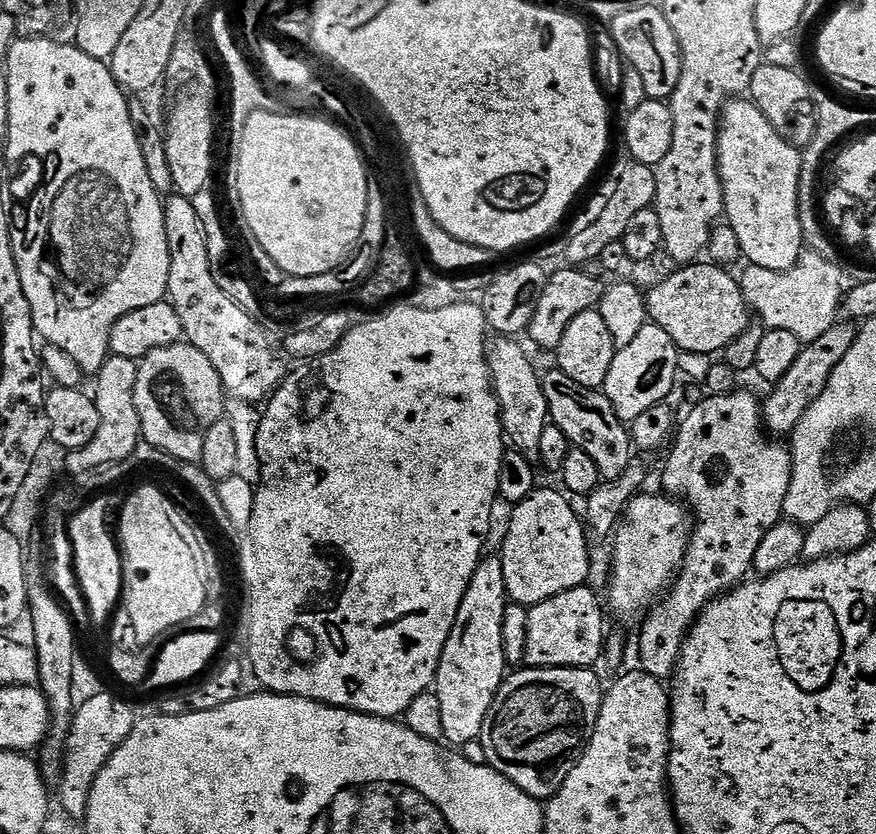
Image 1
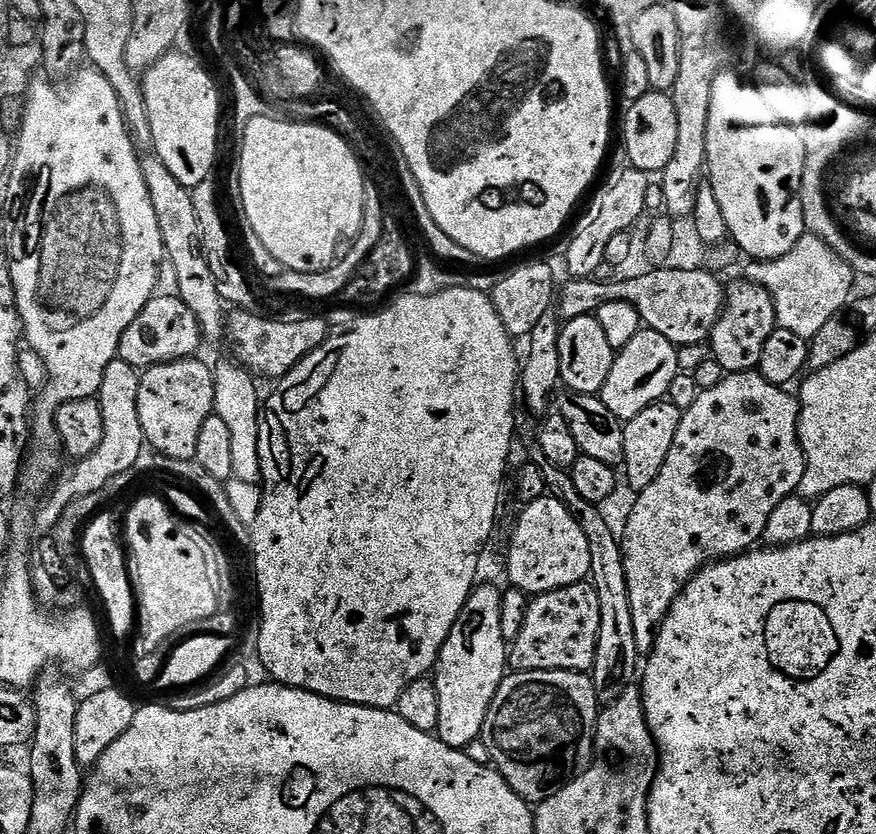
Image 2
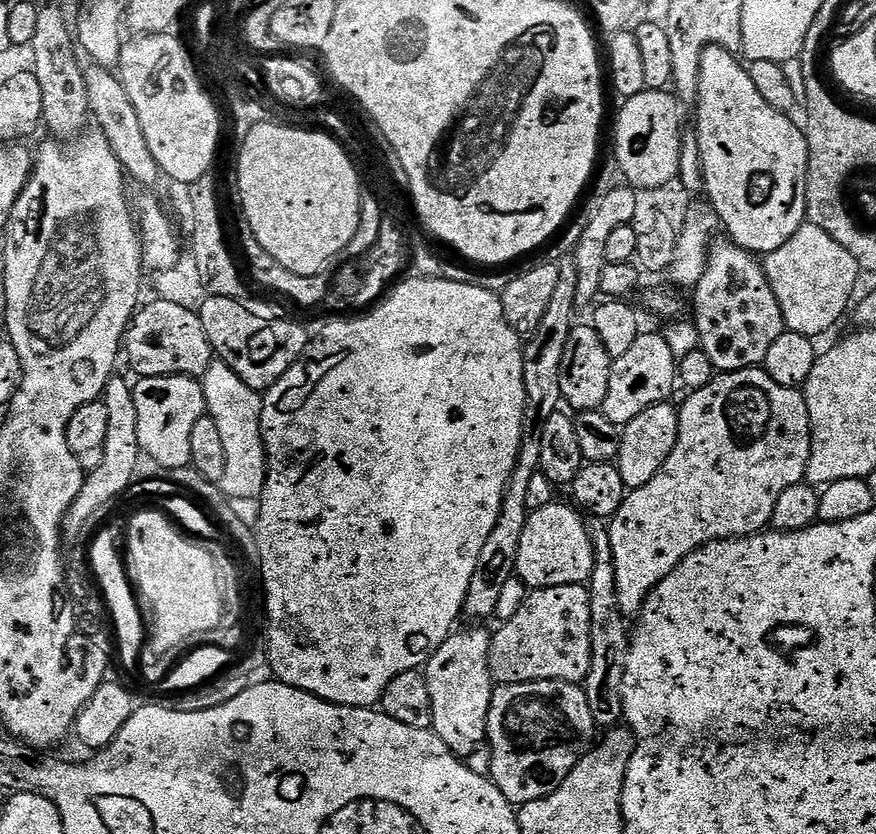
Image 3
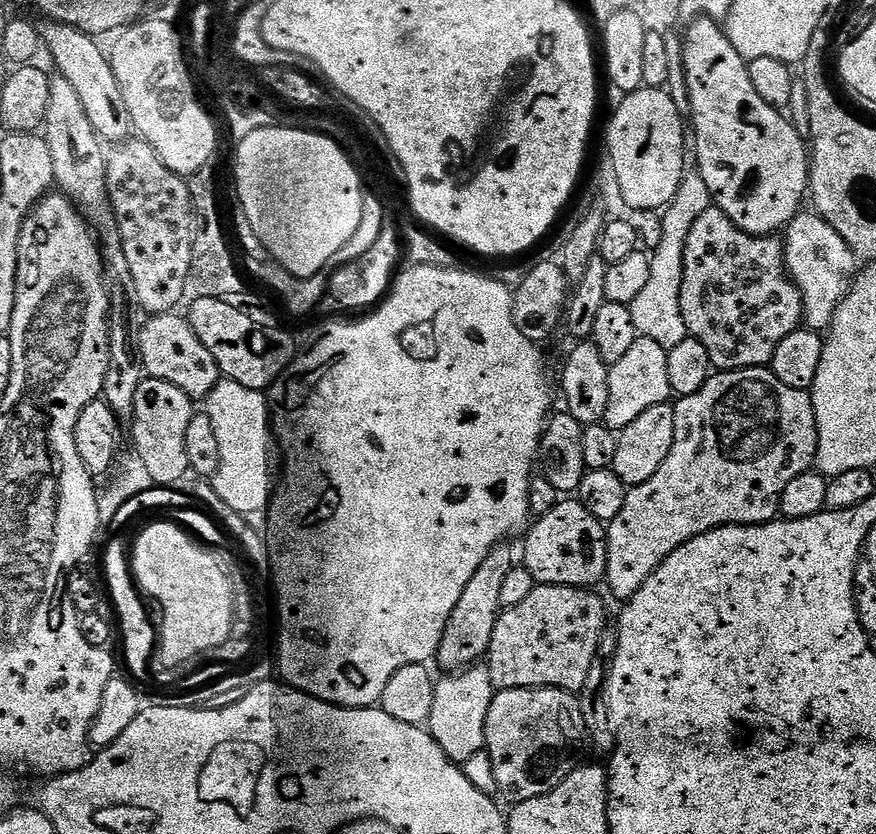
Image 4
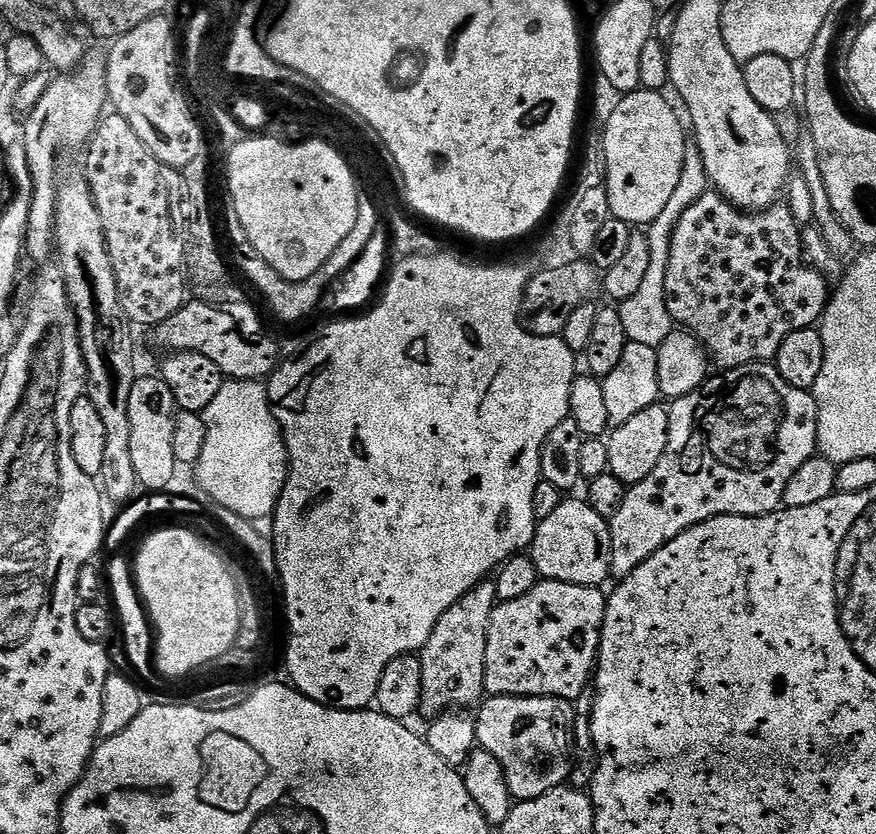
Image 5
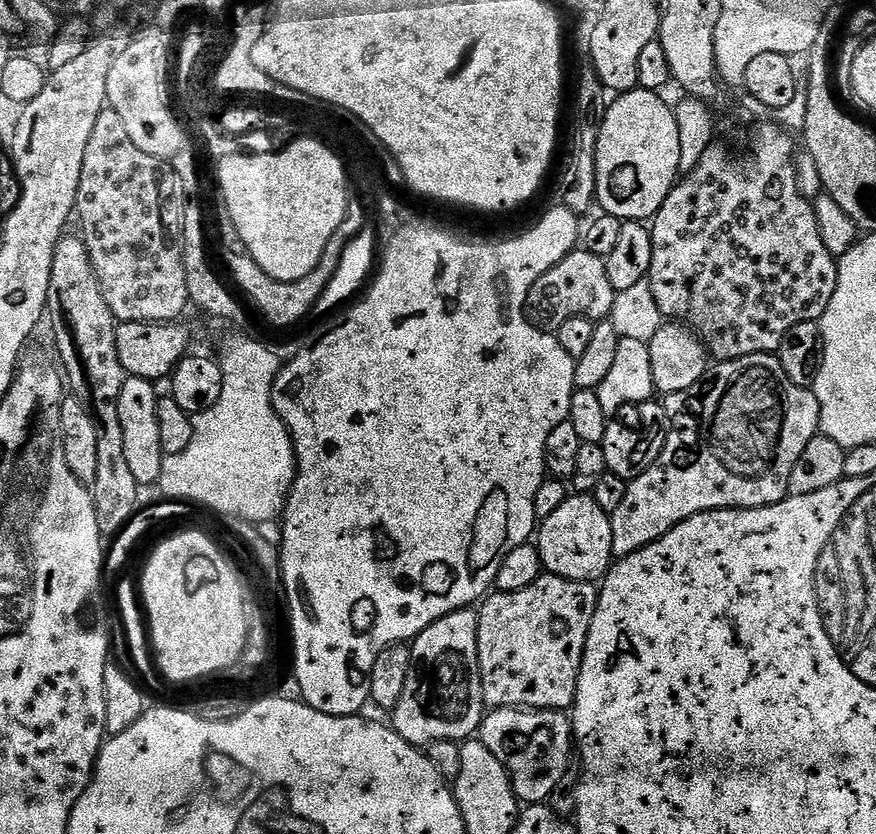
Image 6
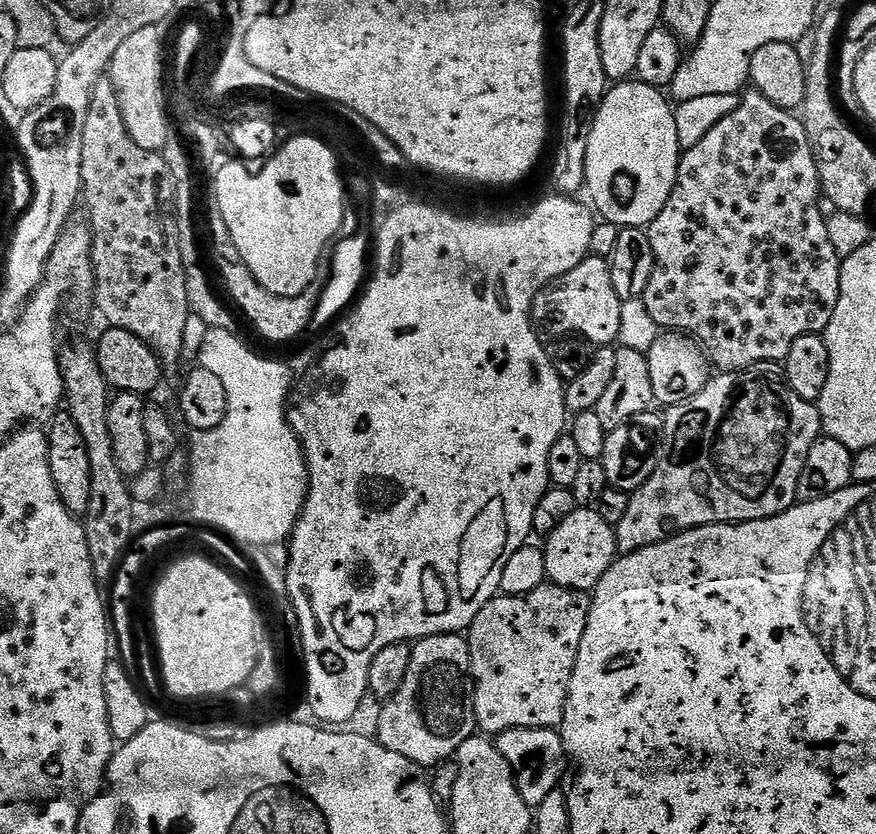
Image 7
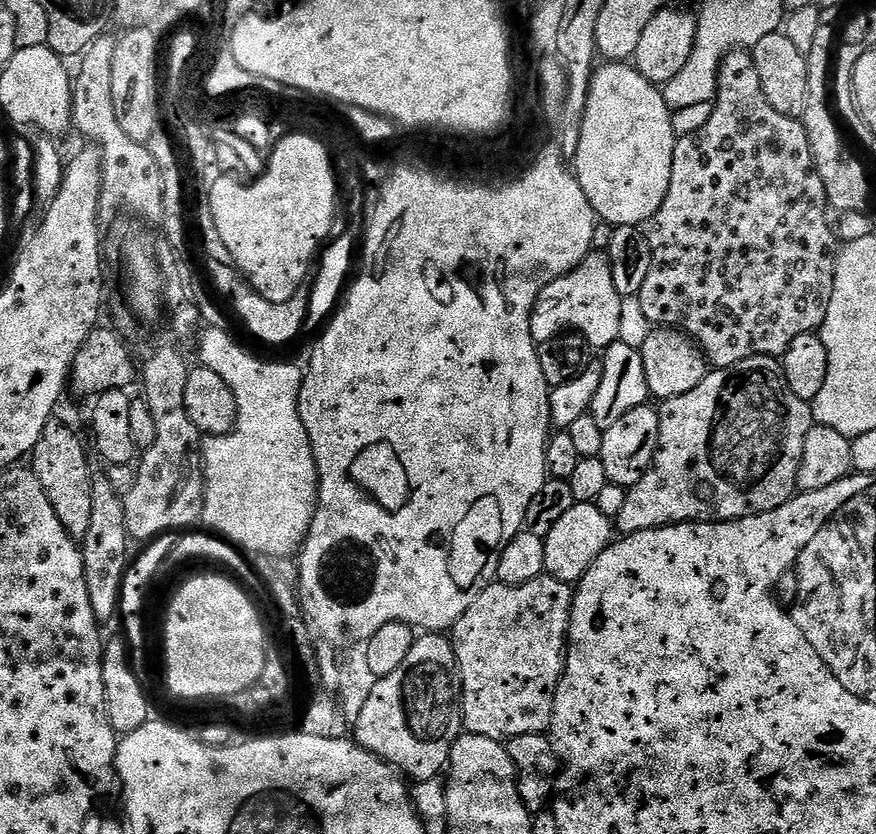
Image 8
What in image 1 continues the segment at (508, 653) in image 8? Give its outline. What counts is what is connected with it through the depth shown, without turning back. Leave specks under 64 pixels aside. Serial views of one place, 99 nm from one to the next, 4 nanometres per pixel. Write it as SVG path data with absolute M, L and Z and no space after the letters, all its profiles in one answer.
M592 586L566 590L528 608L524 664L530 668L595 669L604 655L605 639L604 612Z

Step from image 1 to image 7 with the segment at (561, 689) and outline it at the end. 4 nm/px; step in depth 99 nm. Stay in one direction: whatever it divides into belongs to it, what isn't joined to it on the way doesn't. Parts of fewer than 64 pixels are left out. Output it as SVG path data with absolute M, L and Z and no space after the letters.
M515 728L509 732L502 732L494 740L496 749L506 758L512 768L512 775L516 777L518 794L522 794L522 802L533 810L537 810L550 794L554 794L561 787L564 771L569 771L570 761L568 751L564 749L564 740L559 731L554 728Z

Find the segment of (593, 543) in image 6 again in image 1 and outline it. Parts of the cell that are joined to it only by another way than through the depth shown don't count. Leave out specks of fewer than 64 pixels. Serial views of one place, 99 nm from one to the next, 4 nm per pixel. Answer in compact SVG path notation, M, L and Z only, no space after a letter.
M543 488L511 509L504 549L498 552L508 599L513 604L541 604L546 598L554 598L554 594L582 588L589 583L589 537L585 521L577 509L577 513L572 509L573 501L563 491Z

